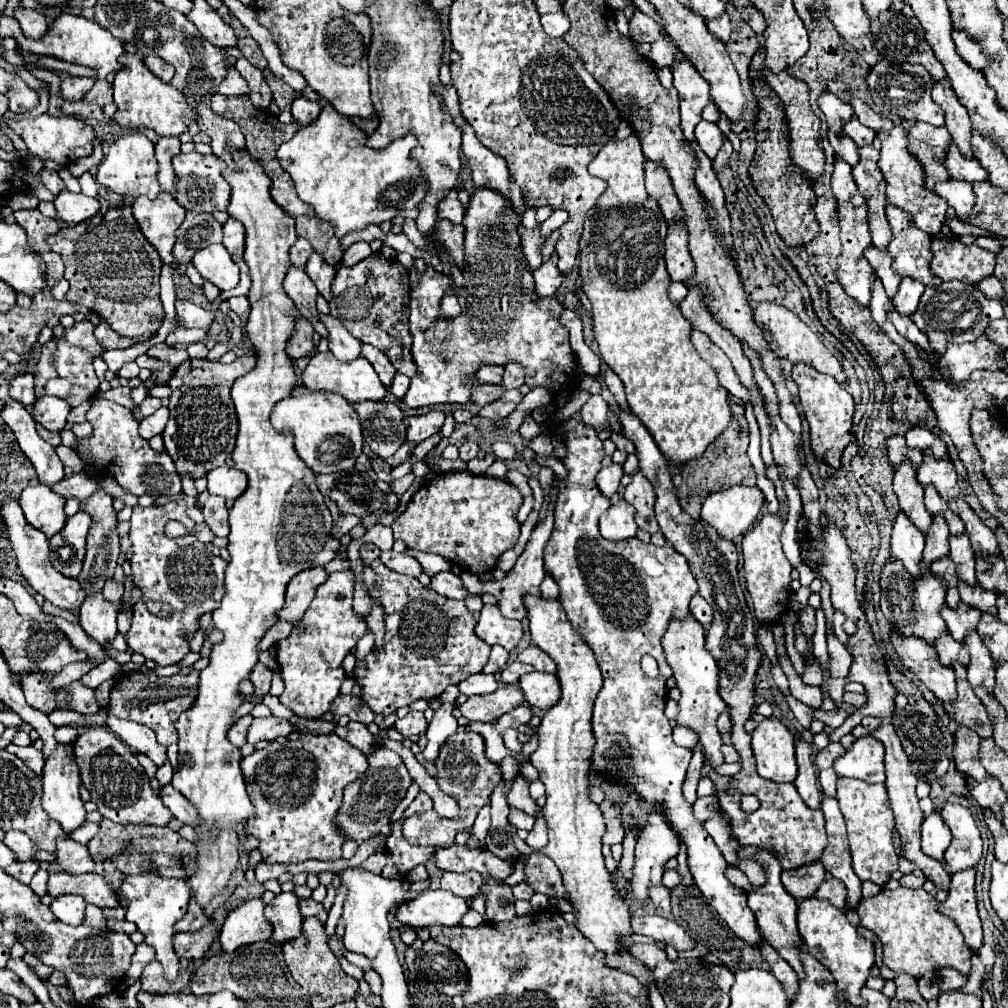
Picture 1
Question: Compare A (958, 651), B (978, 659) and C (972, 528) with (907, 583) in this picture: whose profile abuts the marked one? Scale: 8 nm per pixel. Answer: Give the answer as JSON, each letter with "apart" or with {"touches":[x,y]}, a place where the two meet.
{"A":{"touches":[939,636]},"B":"apart","C":"apart"}

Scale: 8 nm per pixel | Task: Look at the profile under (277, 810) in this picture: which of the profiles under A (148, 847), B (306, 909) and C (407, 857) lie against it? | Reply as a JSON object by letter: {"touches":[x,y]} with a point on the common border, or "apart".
{"A":"apart","B":"apart","C":"apart"}

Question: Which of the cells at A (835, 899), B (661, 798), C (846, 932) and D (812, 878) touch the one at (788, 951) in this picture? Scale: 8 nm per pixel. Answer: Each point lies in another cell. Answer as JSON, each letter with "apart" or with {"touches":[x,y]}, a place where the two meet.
{"A":"apart","B":{"touches":[755,918]},"C":{"touches":[797,926]},"D":{"touches":[785,888]}}

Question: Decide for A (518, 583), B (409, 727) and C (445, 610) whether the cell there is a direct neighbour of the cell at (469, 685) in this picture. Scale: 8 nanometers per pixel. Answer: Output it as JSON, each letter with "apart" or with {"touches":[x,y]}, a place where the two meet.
{"A":"apart","B":"apart","C":{"touches":[469,676]}}

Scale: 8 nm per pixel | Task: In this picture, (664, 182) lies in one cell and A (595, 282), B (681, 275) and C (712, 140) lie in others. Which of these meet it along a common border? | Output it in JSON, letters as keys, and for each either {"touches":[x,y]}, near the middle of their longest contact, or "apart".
{"A":{"touches":[650,194]},"B":{"touches":[675,220]},"C":"apart"}

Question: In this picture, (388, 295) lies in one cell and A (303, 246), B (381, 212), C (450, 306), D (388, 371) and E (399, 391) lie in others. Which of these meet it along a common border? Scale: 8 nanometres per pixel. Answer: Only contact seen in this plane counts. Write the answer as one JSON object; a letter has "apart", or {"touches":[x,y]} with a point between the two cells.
{"A":"apart","B":"apart","C":"apart","D":{"touches":[384,354]},"E":{"touches":[403,374]}}

